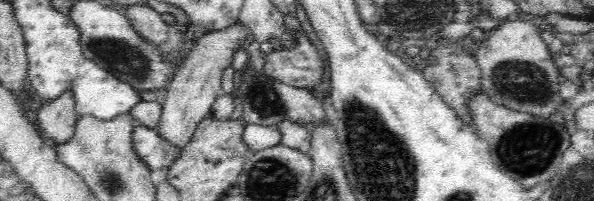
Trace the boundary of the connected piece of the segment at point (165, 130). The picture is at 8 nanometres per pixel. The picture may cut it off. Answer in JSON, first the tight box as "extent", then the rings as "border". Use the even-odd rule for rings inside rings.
{"extent":[156,21,250,149],"border":[[[242,21],[226,30],[212,30],[212,34],[202,34],[198,37],[192,49],[188,50],[187,58],[182,60],[178,70],[166,86],[166,100],[156,131],[183,149],[189,138],[195,132],[200,120],[211,112],[211,106],[216,102],[218,94],[222,94],[222,70],[230,66],[235,52],[240,49],[240,42],[250,40],[250,29]]]}

